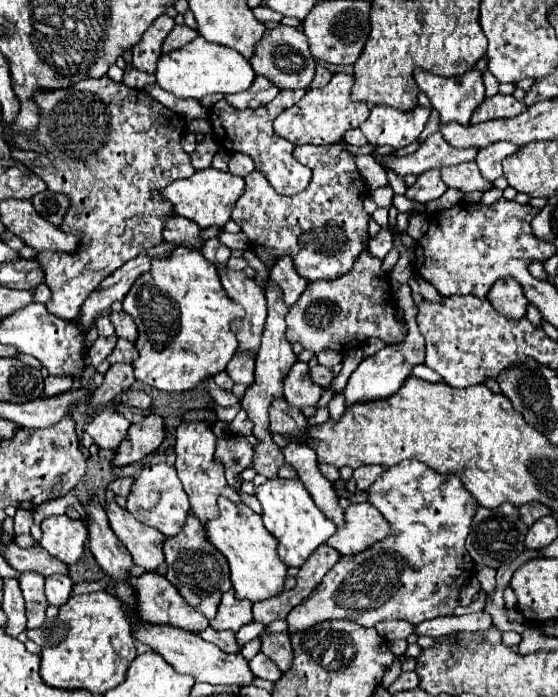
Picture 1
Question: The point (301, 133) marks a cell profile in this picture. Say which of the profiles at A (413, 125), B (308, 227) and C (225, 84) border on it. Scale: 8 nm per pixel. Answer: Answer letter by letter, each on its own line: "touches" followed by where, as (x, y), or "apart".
A: touches (367, 117)
B: touches (316, 144)
C: apart

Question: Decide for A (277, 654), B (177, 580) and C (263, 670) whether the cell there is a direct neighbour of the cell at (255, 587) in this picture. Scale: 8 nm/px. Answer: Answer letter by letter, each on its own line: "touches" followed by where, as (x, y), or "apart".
A: apart
B: touches (219, 552)
C: apart

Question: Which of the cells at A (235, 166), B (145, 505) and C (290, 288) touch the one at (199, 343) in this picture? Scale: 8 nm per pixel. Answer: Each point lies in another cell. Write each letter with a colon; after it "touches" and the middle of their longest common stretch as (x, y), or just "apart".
A: apart
B: apart
C: apart

